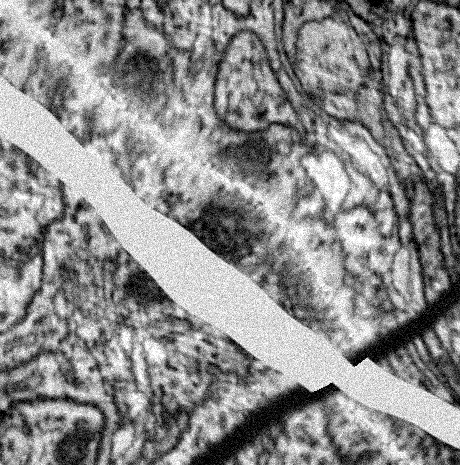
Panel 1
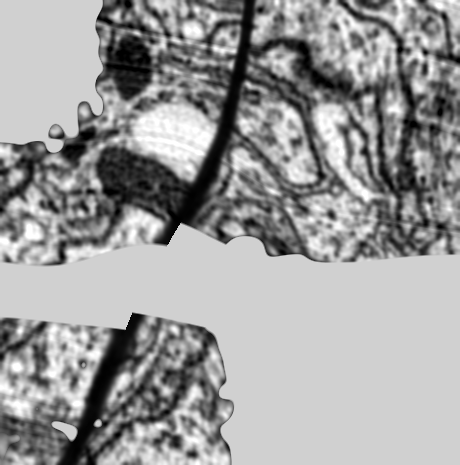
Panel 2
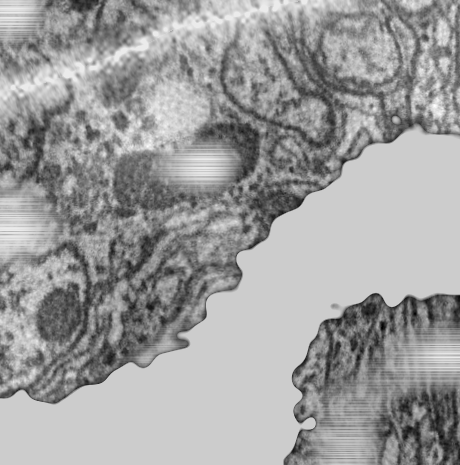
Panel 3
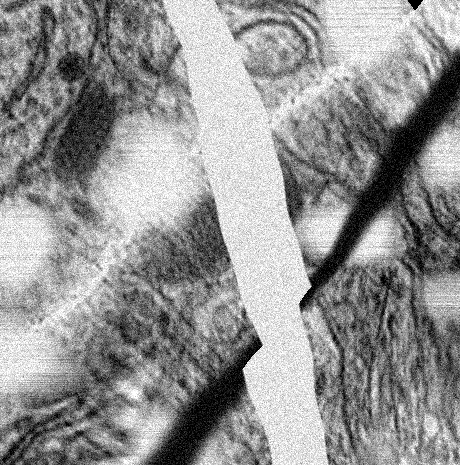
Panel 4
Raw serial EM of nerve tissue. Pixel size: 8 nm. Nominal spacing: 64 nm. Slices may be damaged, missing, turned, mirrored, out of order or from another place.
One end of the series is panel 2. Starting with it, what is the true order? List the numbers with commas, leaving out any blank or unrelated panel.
2, 4, 3, 1

